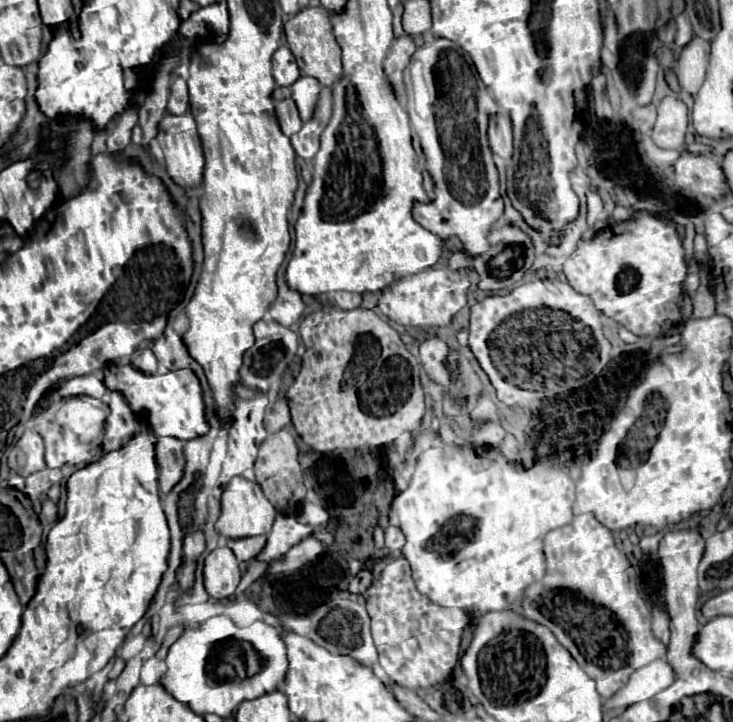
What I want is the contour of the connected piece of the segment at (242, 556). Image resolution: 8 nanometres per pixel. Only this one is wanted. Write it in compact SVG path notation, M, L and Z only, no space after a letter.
M264 536L240 538L240 540L228 540L228 548L234 552L238 562L250 562L260 554L260 550L264 548L264 542L266 542Z

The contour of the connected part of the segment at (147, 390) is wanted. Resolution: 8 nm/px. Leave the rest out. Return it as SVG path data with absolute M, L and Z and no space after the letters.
M132 366L122 368L106 368L104 382L110 390L120 390L128 402L132 402L132 410L140 414L140 410L148 410L148 422L152 422L152 430L156 436L172 436L178 440L192 440L208 434L210 426L204 412L204 396L200 380L192 370L174 370L164 376L142 374Z

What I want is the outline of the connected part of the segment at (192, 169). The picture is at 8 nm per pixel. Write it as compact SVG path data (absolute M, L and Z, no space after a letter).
M188 112L182 114L182 116L166 114L160 120L156 140L162 146L162 152L164 152L164 158L166 158L166 170L168 170L172 180L178 186L184 186L184 188L198 188L198 186L202 186L202 174L204 174L204 164L206 162L204 162L202 142L200 142L194 118Z

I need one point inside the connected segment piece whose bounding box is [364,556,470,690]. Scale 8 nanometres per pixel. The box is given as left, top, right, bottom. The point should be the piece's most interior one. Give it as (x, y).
(418, 642)

